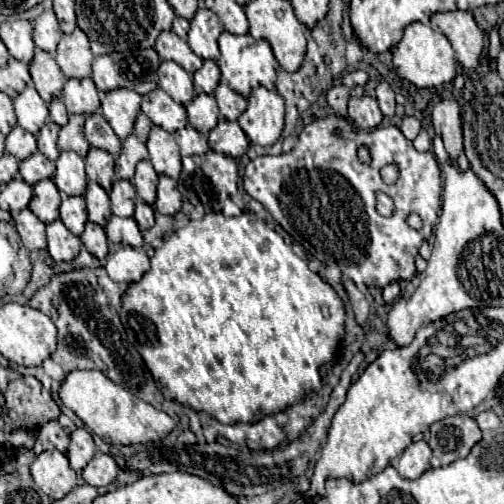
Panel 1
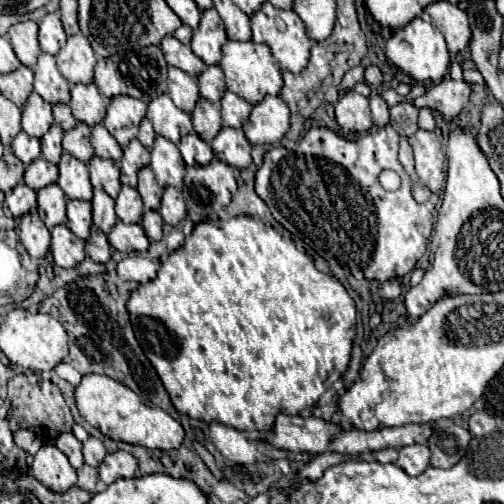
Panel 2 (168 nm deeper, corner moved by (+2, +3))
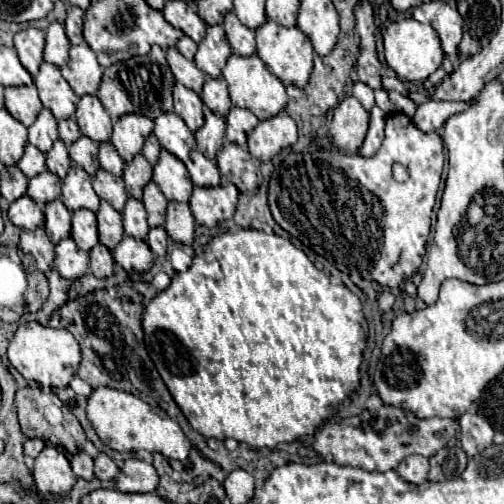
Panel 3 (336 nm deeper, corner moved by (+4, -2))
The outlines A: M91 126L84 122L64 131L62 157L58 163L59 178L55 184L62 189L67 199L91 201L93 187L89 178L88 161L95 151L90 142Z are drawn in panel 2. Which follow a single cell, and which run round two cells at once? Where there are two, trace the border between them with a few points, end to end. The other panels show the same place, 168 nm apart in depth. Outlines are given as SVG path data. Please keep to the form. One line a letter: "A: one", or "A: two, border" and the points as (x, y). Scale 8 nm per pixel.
A: two, border (63, 151), (71, 153), (87, 164)

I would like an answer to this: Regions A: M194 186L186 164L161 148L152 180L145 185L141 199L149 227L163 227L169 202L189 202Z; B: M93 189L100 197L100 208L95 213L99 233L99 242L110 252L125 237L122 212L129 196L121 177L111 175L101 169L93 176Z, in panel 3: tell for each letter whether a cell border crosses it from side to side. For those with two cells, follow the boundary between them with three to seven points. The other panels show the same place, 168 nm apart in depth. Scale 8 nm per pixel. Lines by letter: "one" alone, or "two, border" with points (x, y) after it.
A: two, border (152, 180), (157, 184), (163, 196), (169, 201)
B: two, border (101, 200), (105, 200), (120, 214)

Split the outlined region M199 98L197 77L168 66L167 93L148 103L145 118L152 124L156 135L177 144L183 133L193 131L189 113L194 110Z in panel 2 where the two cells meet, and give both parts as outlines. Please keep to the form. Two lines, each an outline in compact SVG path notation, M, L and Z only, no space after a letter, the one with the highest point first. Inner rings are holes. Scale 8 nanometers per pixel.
M168 66L167 94L177 108L191 113L200 98L197 77L189 76L180 68Z
M167 93L148 103L145 118L152 124L156 135L164 136L174 144L180 141L183 133L193 131L189 113L177 108Z

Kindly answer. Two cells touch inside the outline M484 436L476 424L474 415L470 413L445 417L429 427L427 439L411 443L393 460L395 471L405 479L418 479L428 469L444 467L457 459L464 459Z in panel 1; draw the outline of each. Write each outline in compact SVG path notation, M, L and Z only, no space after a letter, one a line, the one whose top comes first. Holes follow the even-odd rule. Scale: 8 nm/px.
M456 414L452 417L445 417L429 427L427 443L432 449L431 468L444 467L455 462L457 459L464 459L470 454L472 447L476 446L484 437L480 427L476 424L474 415Z
M427 439L408 445L398 458L393 460L395 471L405 479L418 479L431 469L432 449Z

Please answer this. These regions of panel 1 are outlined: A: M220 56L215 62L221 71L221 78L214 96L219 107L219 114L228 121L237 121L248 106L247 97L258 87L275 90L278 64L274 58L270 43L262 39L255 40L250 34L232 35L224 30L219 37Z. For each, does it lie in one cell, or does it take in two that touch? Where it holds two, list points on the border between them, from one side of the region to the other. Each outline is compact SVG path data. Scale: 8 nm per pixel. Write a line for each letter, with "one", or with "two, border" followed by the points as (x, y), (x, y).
A: two, border (222, 78), (229, 86), (246, 98)

